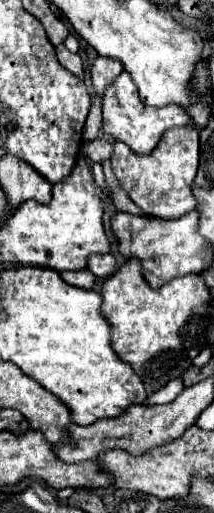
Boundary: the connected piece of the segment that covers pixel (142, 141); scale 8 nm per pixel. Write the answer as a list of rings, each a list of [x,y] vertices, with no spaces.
[[[122,72],[102,96],[102,118],[104,118],[104,134],[128,144],[136,154],[148,154],[160,142],[160,136],[174,126],[190,126],[192,118],[178,104],[168,104],[164,108],[148,108],[142,104],[136,84],[128,72]]]

